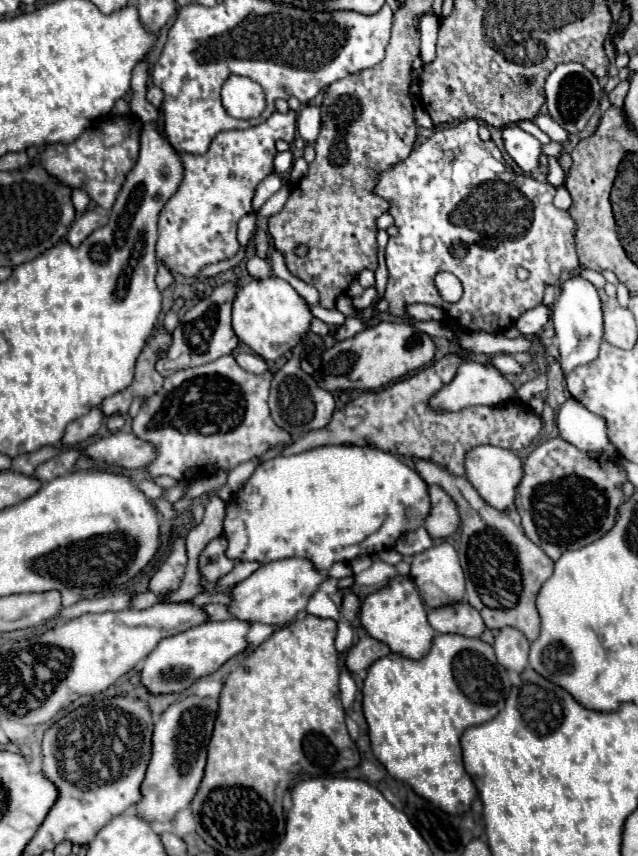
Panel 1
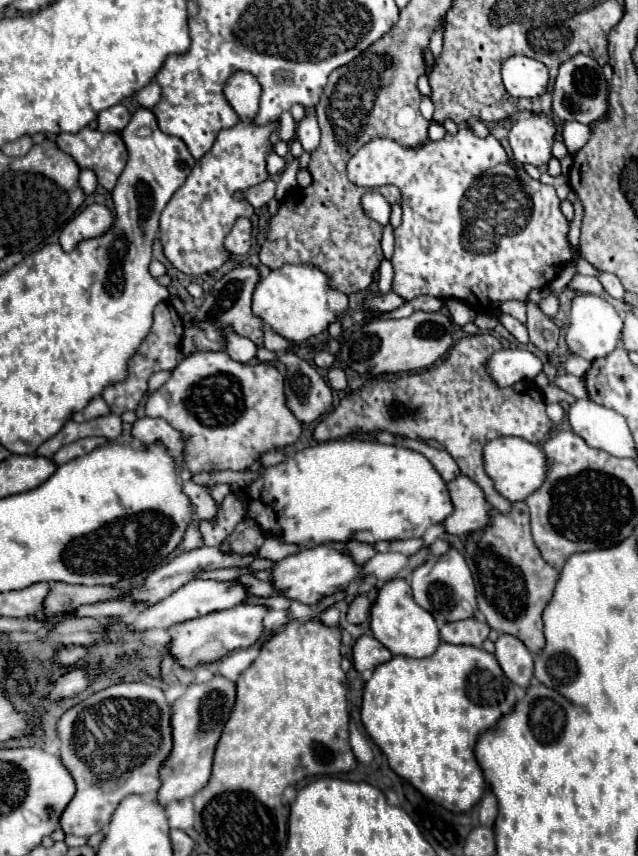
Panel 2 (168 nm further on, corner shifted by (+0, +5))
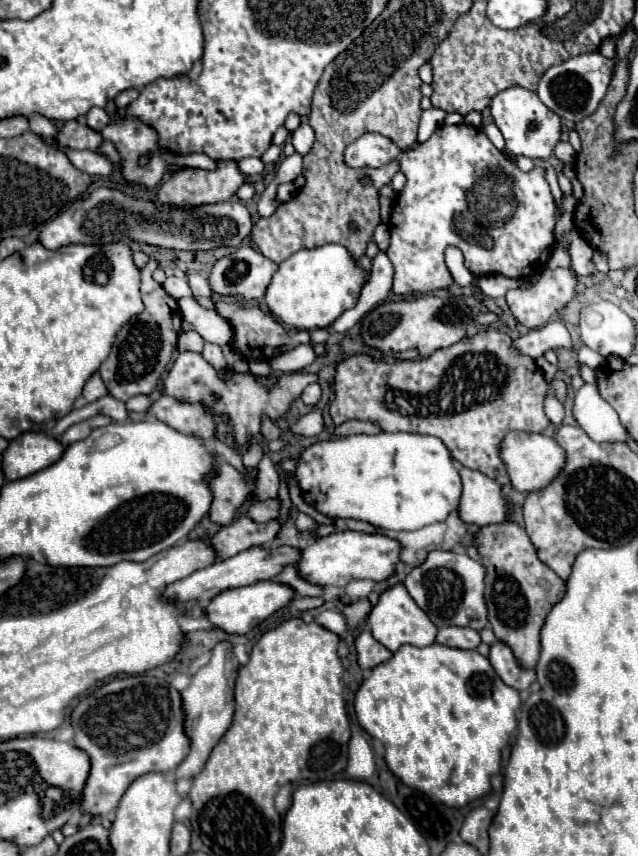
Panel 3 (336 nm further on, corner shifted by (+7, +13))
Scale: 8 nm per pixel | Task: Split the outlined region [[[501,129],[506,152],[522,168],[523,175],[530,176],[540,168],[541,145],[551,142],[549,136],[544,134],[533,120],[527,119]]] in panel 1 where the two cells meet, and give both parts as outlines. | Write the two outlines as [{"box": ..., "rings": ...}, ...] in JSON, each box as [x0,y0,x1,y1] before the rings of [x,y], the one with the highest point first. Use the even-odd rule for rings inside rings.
[{"box":[516,120,551,145],"rings":[[[520,120],[518,123],[516,123],[516,125],[519,126],[520,129],[526,131],[526,133],[531,134],[531,136],[533,135],[537,140],[539,140],[541,145],[546,145],[547,143],[551,142],[549,136],[544,134],[544,132],[542,132],[540,128],[534,124],[533,120]]]},{"box":[501,124,541,176],"rings":[[[516,124],[501,129],[506,152],[522,168],[523,175],[530,176],[533,171],[540,168],[541,143]]]}]

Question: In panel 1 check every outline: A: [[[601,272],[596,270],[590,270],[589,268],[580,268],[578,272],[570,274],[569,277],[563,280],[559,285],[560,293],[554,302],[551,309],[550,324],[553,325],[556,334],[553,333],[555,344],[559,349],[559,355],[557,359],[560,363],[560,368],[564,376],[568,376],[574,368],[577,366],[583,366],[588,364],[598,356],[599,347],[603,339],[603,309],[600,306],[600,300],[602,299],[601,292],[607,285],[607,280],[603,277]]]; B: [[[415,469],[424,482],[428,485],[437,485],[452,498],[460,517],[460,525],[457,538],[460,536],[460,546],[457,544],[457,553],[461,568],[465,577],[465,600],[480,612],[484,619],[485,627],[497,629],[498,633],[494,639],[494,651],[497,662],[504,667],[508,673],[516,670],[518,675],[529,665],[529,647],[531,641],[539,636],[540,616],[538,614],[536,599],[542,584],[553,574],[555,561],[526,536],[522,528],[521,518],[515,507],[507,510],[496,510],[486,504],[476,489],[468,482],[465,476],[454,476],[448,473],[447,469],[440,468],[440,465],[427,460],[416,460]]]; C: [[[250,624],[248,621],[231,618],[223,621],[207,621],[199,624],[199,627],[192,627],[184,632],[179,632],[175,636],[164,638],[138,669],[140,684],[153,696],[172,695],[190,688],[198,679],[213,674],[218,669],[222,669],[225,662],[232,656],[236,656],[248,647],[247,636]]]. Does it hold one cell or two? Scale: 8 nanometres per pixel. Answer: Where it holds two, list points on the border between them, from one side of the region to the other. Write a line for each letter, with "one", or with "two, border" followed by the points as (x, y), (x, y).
A: two, border (577, 273), (587, 279), (599, 291)
B: two, border (498, 630), (507, 625), (517, 627), (530, 641)
C: one

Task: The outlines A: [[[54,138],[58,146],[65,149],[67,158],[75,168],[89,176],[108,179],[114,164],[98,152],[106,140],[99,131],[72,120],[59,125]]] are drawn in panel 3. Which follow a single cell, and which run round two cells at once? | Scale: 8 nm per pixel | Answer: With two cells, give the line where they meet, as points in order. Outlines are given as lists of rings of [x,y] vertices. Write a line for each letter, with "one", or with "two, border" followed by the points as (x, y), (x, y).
A: two, border (65, 150), (88, 149), (98, 152)

